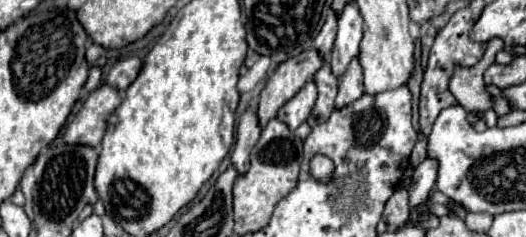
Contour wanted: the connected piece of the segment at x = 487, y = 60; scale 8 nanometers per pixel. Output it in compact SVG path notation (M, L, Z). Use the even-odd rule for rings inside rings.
M491 39L483 59L475 67L457 67L453 79L449 81L449 89L457 97L459 105L471 111L487 111L493 109L493 97L487 93L483 83L483 73L489 65L495 63L495 55L503 49L501 39Z

